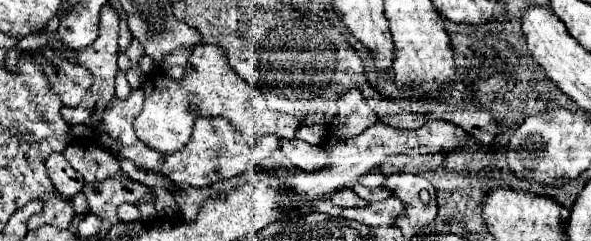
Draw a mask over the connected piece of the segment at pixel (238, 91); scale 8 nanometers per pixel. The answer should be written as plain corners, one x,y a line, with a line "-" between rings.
200,44
194,48
192,56
188,58
188,66
184,72
186,78
174,80
160,72
152,72
144,78
142,90
146,92
144,108
134,120
136,136
142,138
154,150
160,152
176,152
188,140
192,126
198,116
224,116
234,122
236,130
248,136
262,136
262,134
276,134
280,138
294,138
300,120
290,114
274,112
266,108
264,94
260,88
240,80
238,74
230,68
226,60
226,50
214,44

